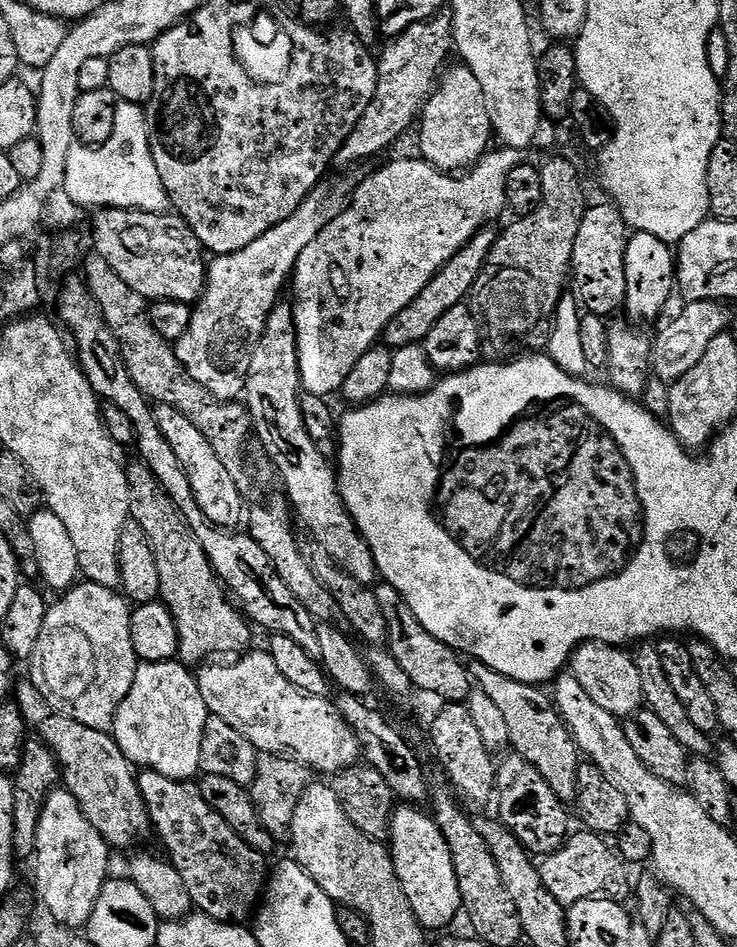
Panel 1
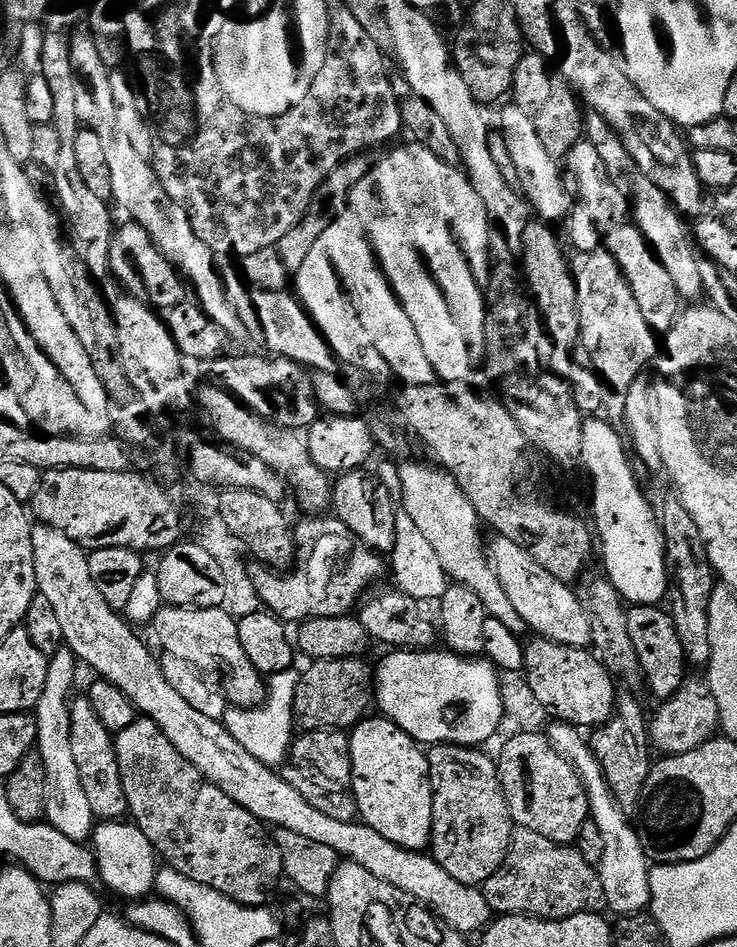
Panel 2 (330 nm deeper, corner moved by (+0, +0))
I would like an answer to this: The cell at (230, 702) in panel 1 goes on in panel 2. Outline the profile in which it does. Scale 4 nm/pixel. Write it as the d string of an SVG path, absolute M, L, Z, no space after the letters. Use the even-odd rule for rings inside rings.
M161 606L151 622L156 628L163 651L174 658L190 662L196 671L217 676L219 691L233 708L256 708L264 702L266 680L261 672L246 658L242 638L238 638L238 620L219 608L174 608Z

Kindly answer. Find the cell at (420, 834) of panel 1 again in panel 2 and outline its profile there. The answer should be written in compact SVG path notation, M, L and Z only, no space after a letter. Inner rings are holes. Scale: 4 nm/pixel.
M365 718L361 720L350 732L352 746L352 783L350 791L356 798L356 810L359 819L370 825L374 830L378 830L378 834L382 834L382 838L390 838L390 842L394 842L394 846L402 846L411 852L424 852L432 843L432 780L428 776L428 758L425 749L417 744L415 740L410 739L392 720L387 718L372 719Z

